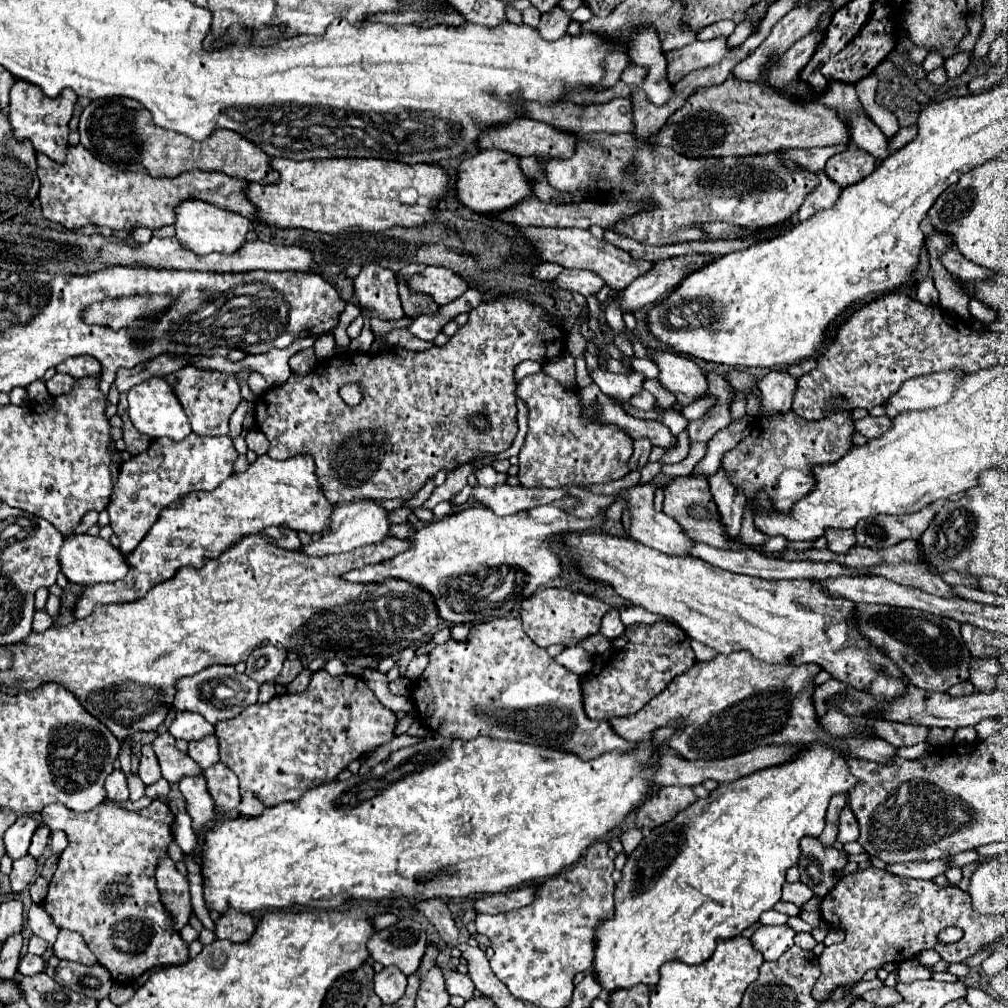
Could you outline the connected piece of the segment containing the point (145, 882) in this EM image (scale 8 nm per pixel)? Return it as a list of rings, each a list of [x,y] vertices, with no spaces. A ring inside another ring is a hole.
[[[105,800],[101,802],[101,806],[95,806],[93,810],[81,814],[61,804],[53,804],[41,810],[41,818],[45,826],[63,830],[69,840],[49,882],[49,894],[43,900],[43,908],[53,918],[57,928],[81,934],[89,950],[97,956],[97,962],[109,970],[111,978],[117,984],[127,984],[129,980],[155,966],[181,966],[189,962],[189,944],[183,942],[177,932],[157,924],[151,916],[151,910],[165,910],[155,886],[155,866],[159,858],[167,856],[167,846],[173,842],[171,824],[175,820],[175,814],[169,806],[153,800],[149,808],[131,812],[111,800]]]

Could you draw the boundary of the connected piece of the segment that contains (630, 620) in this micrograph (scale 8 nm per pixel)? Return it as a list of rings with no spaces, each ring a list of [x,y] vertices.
[[[627,606],[627,608],[621,608],[619,610],[619,614],[621,614],[621,622],[623,622],[623,626],[635,626],[635,624],[655,624],[655,622],[667,622],[667,618],[663,618],[663,616],[655,616],[655,614],[651,614],[651,612],[647,612],[647,610],[643,610],[641,606],[637,608],[637,606]]]

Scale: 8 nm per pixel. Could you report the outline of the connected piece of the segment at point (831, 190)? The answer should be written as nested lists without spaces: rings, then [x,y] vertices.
[[[825,172],[819,174],[819,186],[805,198],[803,206],[797,212],[797,220],[805,220],[811,218],[813,214],[817,214],[817,210],[827,210],[829,206],[833,206],[841,194],[841,188],[835,182],[829,182],[829,178],[825,176]]]

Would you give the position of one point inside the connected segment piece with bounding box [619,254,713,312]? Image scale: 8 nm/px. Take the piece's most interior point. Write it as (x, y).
(666, 274)

